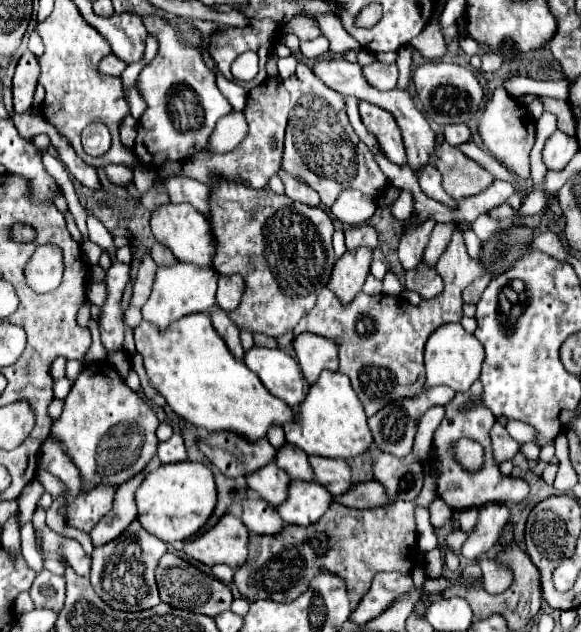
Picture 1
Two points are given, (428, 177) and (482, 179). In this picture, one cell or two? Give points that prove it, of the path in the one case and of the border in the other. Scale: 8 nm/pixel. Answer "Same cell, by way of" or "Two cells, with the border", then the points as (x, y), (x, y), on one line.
Two cells, with the border (429, 163), (432, 163), (441, 173), (442, 185), (446, 193), (451, 198), (457, 200)

